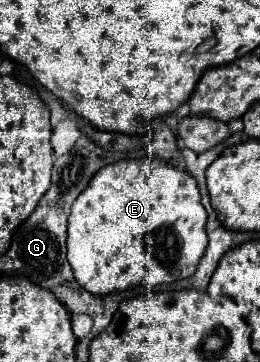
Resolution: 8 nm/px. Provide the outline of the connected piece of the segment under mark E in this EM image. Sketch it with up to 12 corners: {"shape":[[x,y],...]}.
{"shape":[[100,168],[68,218],[90,294],[188,278],[206,252],[190,172]]}

